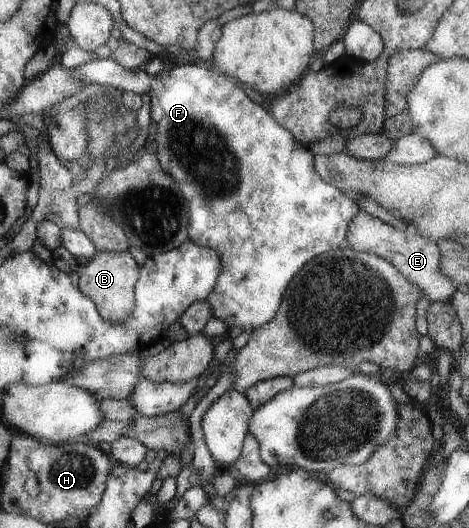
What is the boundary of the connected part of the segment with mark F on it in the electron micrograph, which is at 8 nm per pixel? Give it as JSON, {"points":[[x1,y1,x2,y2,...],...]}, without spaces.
{"points":[[96,57,92,61,85,61,77,67,68,69,69,76,79,84,86,85,101,85,111,88,116,88,120,92,130,91,137,95,147,93,151,102,151,121,157,125,157,138,155,139,155,153,160,164,160,169,167,173,177,185,177,190,181,193,184,201,187,203,188,239,194,243,199,243,201,246,212,248,220,257,221,270,217,277,217,282,213,285,213,290,205,299,209,305,209,310,212,315,223,321,225,326,230,329,233,326,240,327,245,332,261,328,265,323,268,323,279,309,281,297,285,287,289,281,305,266,309,259,320,255,321,253,338,249,342,246,345,240,348,224,351,219,358,213,356,201,349,195,337,190,333,185,324,183,313,168,314,156,301,143,298,143,283,127,280,127,272,116,261,105,256,105,245,95,245,93,236,85,235,81,225,77,217,71,205,68,202,63,188,63,173,67,167,76,149,77,141,69,134,71,122,69,117,63,114,63,110,58,99,60]]}

